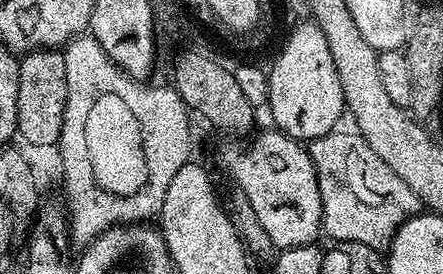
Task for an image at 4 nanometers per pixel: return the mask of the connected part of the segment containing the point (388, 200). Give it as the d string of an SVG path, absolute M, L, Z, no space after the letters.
M335 129L328 132L324 137L316 137L309 140L308 150L312 157L312 165L316 169L316 181L320 185L320 201L322 202L322 231L324 235L330 238L334 243L359 243L360 245L368 245L372 249L385 252L389 248L390 242L394 239L394 235L398 232L398 227L406 219L410 219L413 215L419 214L420 204L416 193L412 193L412 189L408 189L408 185L404 185L404 181L400 181L400 177L396 177L396 173L392 173L392 169L388 169L388 165L384 165L384 161L380 161L380 157L376 157L376 153L372 153L372 149L368 145L368 141L364 141L361 135L353 130L342 131L343 129Z

